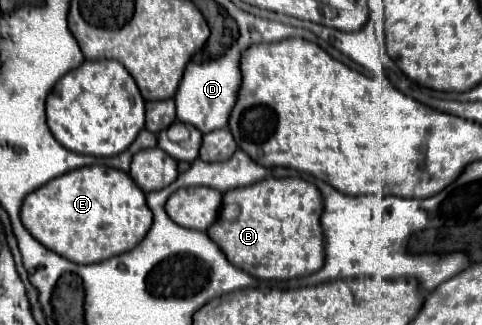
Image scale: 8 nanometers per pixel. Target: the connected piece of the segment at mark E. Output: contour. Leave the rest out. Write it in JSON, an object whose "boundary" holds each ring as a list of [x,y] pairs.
{"boundary":[[[91,165],[73,169],[29,193],[21,207],[21,221],[39,243],[65,259],[73,263],[99,263],[141,243],[151,229],[153,213],[145,193],[133,183],[129,173]]]}

